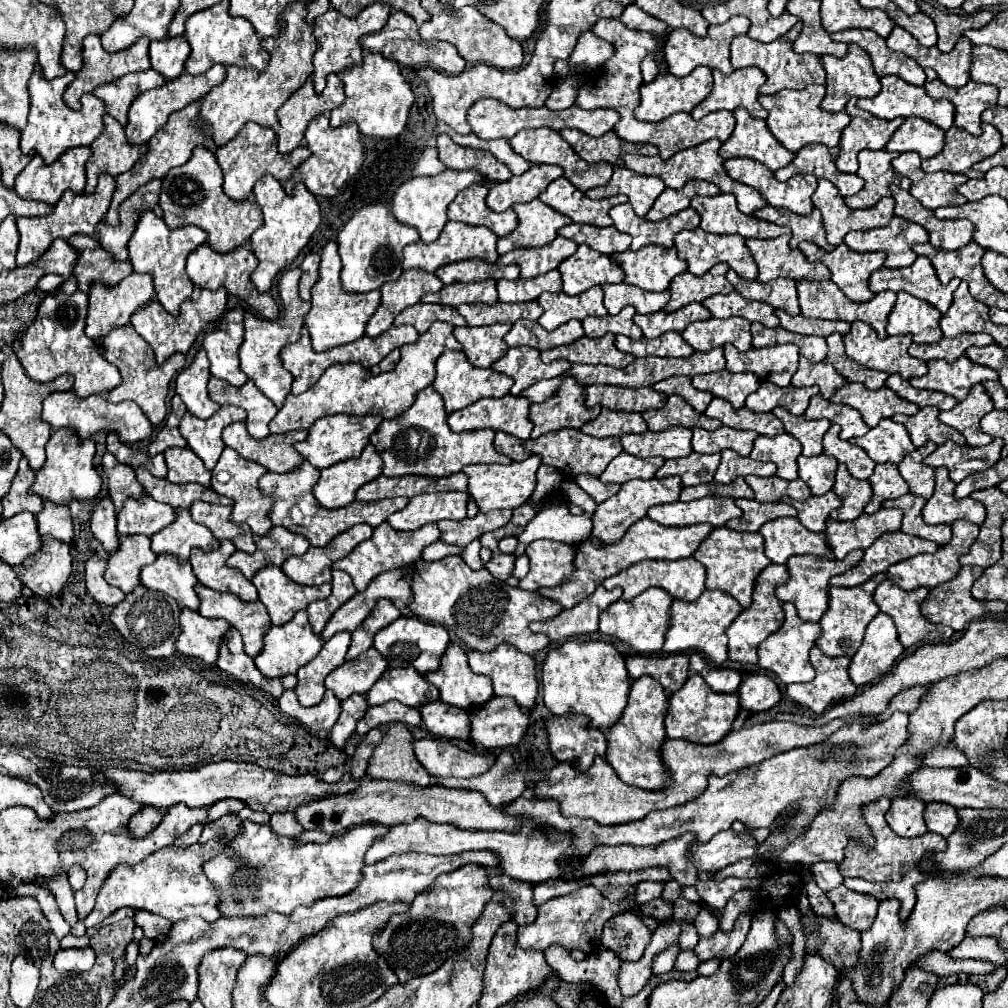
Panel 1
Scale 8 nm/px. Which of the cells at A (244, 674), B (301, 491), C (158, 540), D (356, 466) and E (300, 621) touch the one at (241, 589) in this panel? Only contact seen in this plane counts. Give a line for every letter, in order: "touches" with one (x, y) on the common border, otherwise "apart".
A: apart
B: apart
C: touches (202, 549)
D: apart
E: apart

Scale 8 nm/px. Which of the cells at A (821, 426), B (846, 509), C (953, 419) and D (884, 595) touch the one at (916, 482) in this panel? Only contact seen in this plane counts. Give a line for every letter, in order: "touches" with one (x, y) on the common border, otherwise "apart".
A: apart
B: apart
C: apart
D: apart

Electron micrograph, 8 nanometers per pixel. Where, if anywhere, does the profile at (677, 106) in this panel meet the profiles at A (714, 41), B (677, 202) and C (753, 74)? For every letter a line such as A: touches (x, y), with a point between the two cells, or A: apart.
A: touches (691, 71)
B: apart
C: touches (707, 95)

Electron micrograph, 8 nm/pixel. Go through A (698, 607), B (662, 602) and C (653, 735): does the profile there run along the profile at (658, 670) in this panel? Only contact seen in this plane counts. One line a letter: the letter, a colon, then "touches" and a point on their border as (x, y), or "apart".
A: touches (677, 652)
B: touches (646, 655)
C: touches (655, 680)

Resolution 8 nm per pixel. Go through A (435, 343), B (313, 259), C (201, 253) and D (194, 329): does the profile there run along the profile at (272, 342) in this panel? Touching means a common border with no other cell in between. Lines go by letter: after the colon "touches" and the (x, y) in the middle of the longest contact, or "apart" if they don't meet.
A: touches (284, 400)
B: touches (298, 286)
C: touches (278, 316)
D: apart

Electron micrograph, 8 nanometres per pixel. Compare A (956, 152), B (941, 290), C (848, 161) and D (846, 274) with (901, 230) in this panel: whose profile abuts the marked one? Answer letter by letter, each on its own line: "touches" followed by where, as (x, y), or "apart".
A: apart
B: touches (901, 267)
C: apart
D: touches (867, 251)

